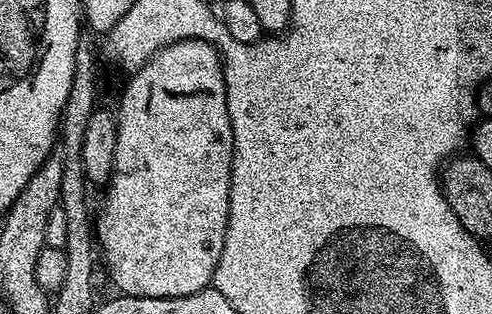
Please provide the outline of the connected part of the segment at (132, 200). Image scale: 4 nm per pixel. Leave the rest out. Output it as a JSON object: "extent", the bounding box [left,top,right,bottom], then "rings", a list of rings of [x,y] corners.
{"extent":[95,39,233,297],"rings":[[[190,39],[187,41],[176,41],[167,47],[163,47],[140,69],[132,74],[133,77],[125,85],[125,90],[121,93],[121,106],[116,106],[115,116],[117,118],[117,142],[115,143],[115,167],[113,174],[109,177],[105,193],[105,206],[95,213],[95,241],[99,246],[99,261],[105,264],[105,269],[109,272],[109,277],[113,280],[113,285],[118,294],[127,297],[182,297],[191,295],[200,289],[210,288],[213,272],[219,263],[219,255],[223,255],[223,243],[227,235],[227,219],[229,218],[229,184],[231,183],[231,167],[233,166],[233,132],[231,131],[231,115],[227,111],[227,91],[225,90],[225,66],[221,63],[221,54],[216,44],[205,39]]]}

